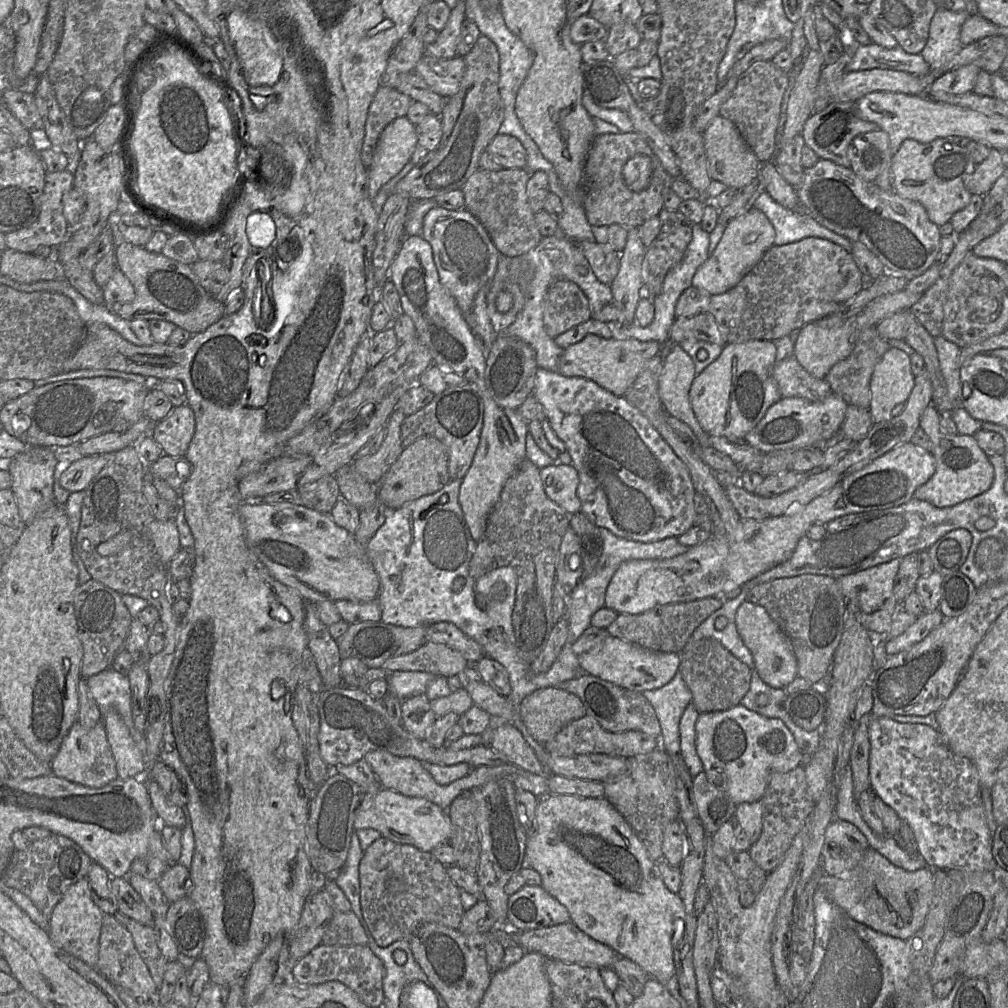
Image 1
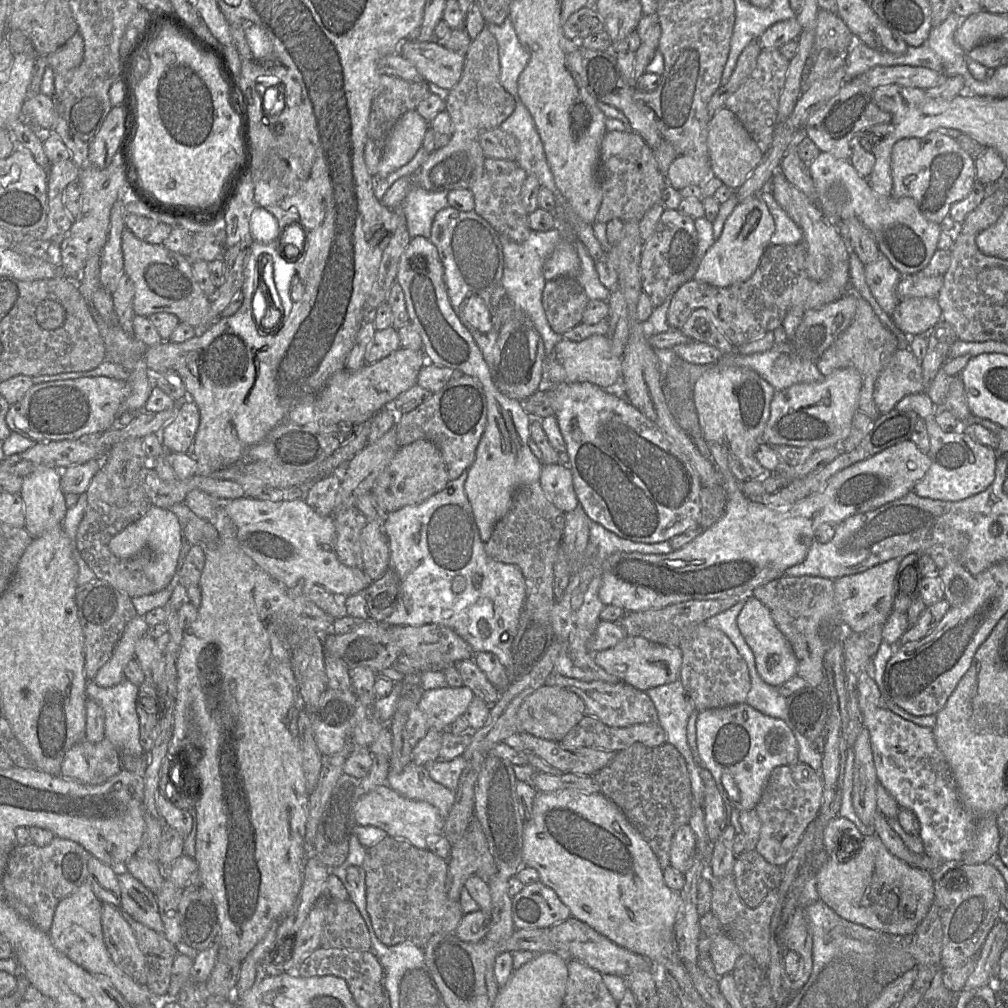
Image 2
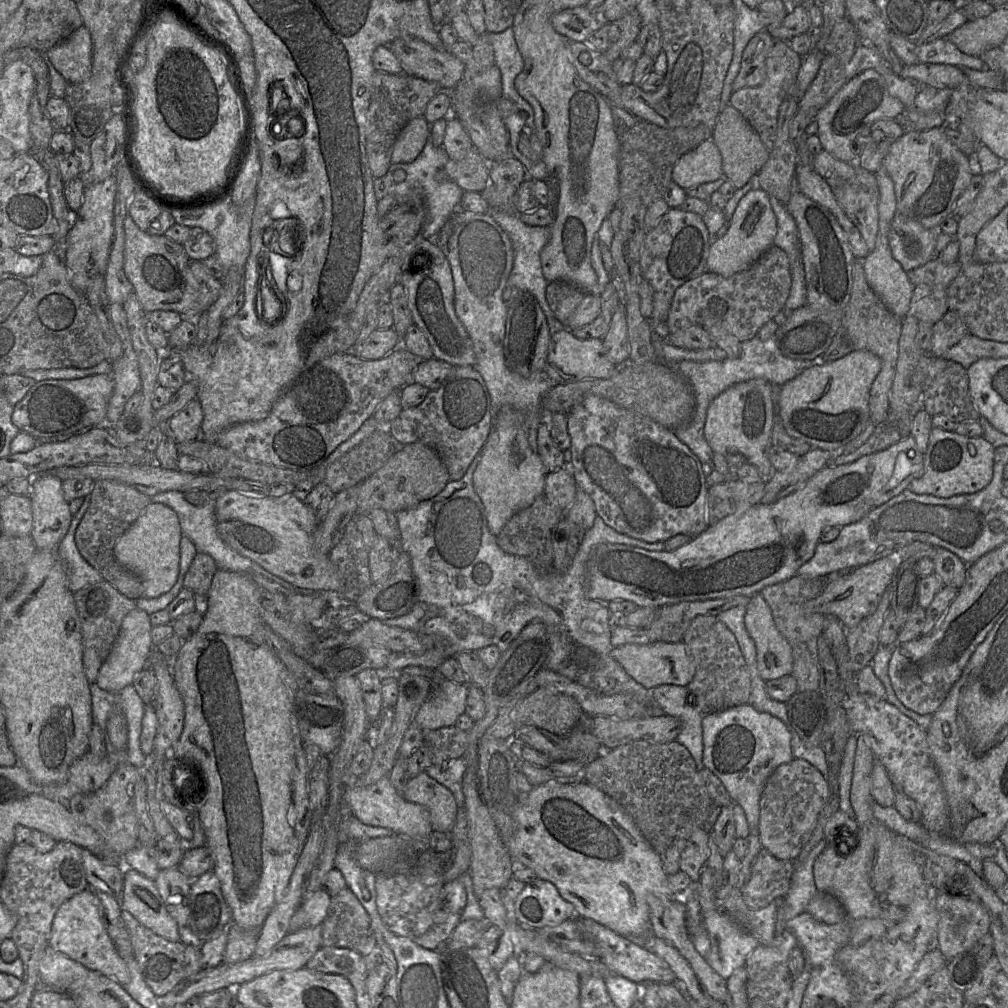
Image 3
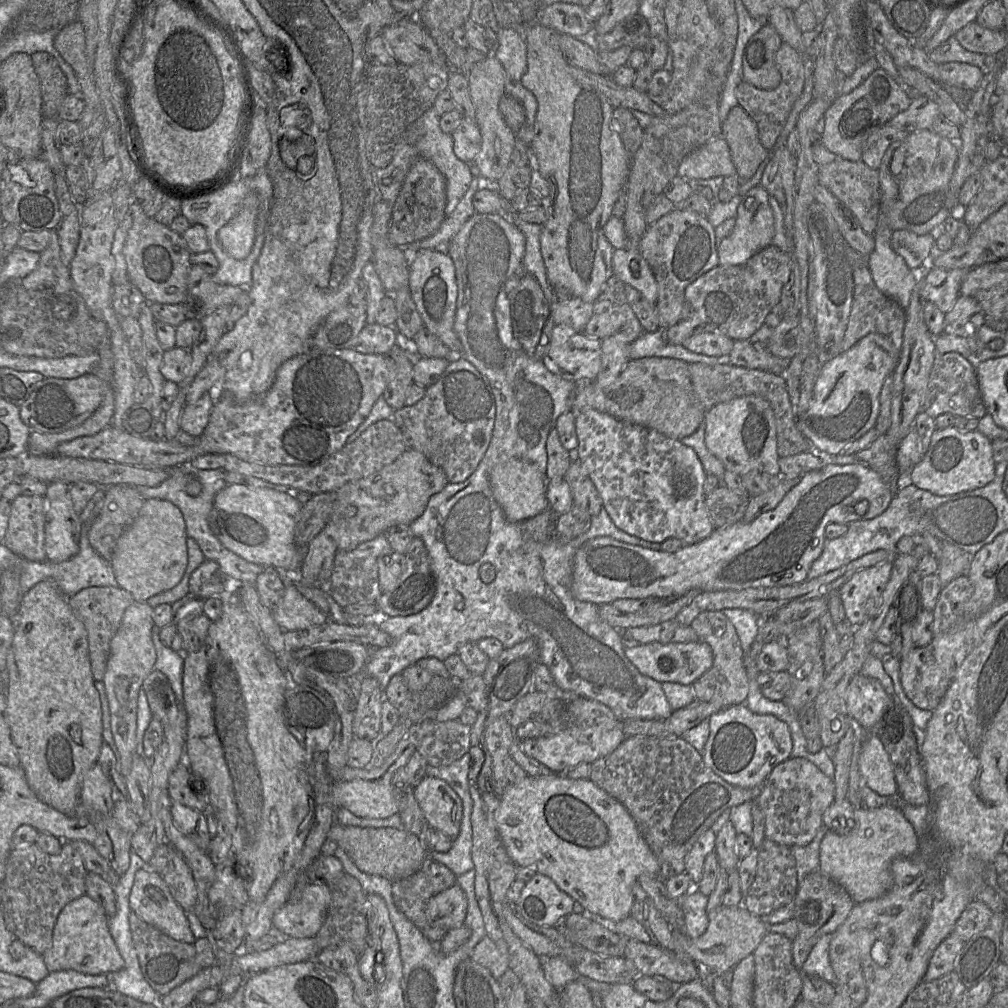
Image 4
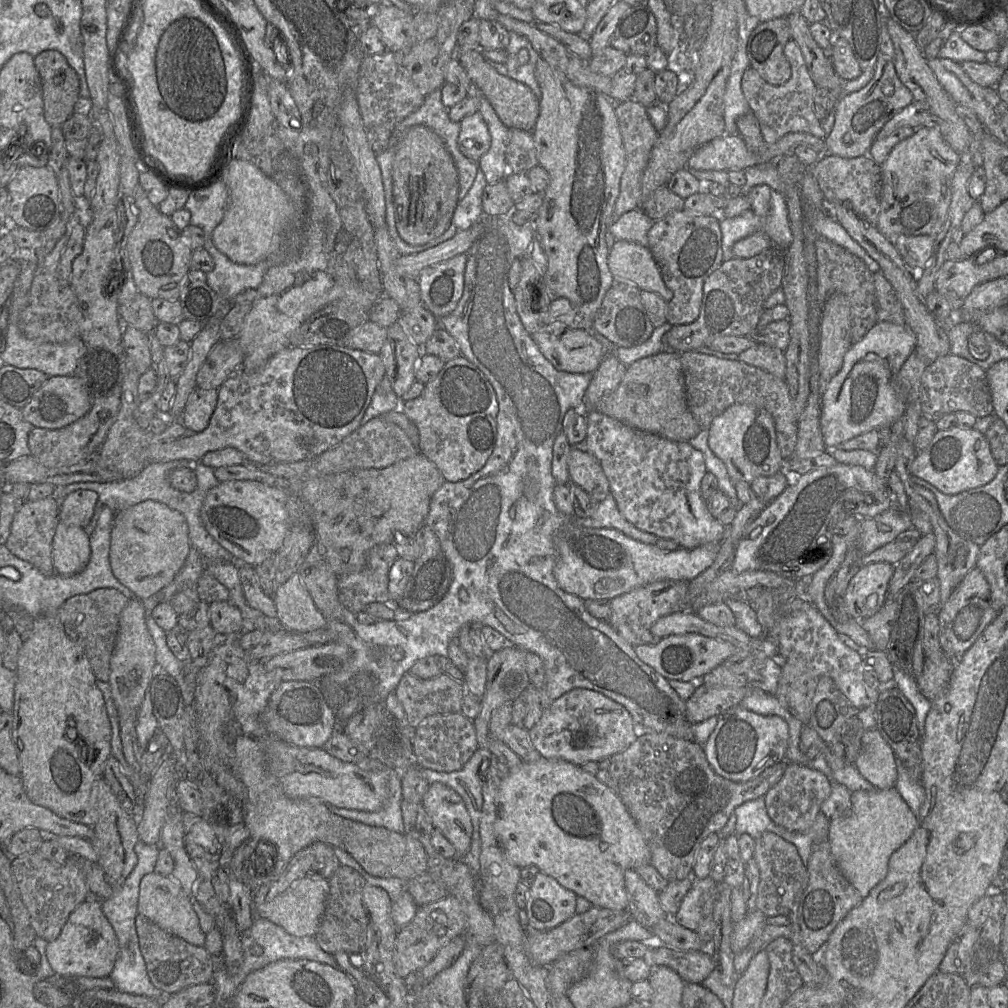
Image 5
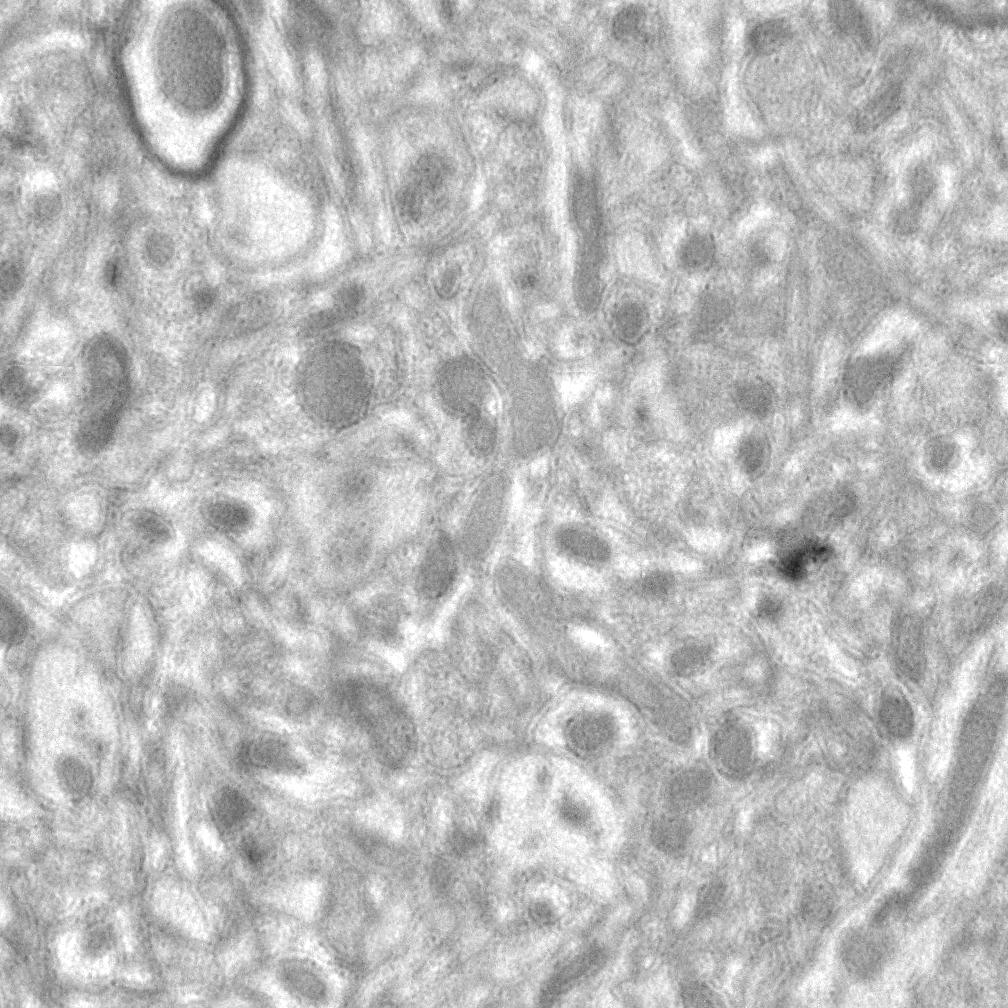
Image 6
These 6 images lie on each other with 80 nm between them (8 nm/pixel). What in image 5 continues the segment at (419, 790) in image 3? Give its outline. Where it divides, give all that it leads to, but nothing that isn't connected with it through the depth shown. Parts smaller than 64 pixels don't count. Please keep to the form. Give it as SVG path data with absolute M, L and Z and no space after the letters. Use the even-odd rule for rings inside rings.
M434 782L429 784L421 804L431 820L433 829L439 830L454 846L458 858L464 856L470 849L473 825L462 798L450 787Z

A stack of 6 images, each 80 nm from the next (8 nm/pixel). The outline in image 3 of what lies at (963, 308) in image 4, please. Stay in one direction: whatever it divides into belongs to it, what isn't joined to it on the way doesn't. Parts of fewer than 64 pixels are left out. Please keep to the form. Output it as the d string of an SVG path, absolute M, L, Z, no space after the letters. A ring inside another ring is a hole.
M951 310L933 325L933 335L929 355L942 358L943 354L969 335L969 330L960 316Z

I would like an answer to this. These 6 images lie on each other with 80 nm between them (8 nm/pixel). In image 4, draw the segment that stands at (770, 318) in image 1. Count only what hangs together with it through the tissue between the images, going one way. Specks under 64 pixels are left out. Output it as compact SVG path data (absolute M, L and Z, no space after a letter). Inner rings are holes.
M772 243L744 264L734 266L718 264L686 287L685 301L688 306L688 316L665 329L665 334L662 334L663 341L673 345L682 345L689 337L704 332L721 333L734 341L750 339L765 322L767 315L780 303L782 288L789 276L790 256Z

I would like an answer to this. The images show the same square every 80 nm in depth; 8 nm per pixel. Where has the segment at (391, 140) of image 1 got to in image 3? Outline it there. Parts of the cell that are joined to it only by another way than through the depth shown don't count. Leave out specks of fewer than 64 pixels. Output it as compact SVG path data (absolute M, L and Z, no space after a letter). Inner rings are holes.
M424 117L410 120L399 133L391 154L391 163L410 163L430 140L431 125Z

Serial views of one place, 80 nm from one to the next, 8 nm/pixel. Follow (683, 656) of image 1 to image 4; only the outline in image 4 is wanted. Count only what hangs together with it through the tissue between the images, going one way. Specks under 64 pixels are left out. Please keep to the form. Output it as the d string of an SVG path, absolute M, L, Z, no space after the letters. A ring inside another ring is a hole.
M705 611L689 624L699 642L708 644L713 652L713 665L692 684L695 700L724 706L744 704L748 695L748 678L740 640L731 621L722 611Z

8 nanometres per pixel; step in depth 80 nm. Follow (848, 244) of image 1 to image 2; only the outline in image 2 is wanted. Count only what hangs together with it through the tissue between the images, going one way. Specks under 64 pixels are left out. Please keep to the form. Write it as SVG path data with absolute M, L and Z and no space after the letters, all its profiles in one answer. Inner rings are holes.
M769 189L759 193L766 203L775 222L775 232L771 238L771 245L793 245L803 240L803 233L794 220L777 203Z

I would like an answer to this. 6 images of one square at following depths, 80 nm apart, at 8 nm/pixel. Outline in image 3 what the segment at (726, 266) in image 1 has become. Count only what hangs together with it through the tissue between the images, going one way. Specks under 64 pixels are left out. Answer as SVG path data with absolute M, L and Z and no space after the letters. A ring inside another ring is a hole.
M759 187L751 189L738 203L727 232L713 242L706 261L707 272L730 277L749 268L773 244L777 233L776 216L769 196Z

